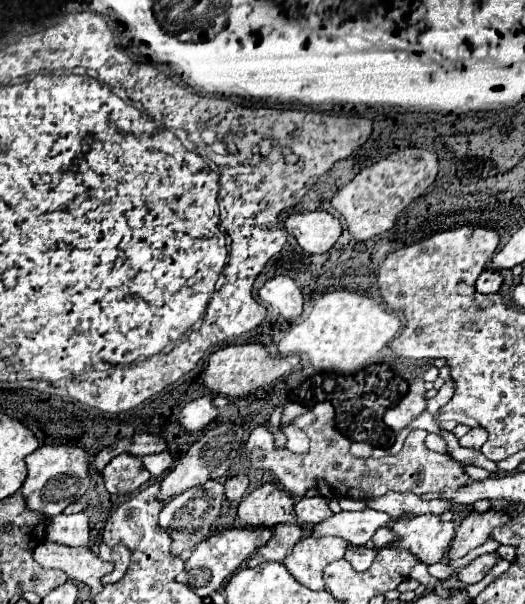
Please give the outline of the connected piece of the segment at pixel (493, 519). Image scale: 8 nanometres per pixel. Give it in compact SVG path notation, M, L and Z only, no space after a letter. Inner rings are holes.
M487 510L485 514L475 514L471 512L459 526L447 558L449 560L457 560L463 558L467 552L475 550L477 546L485 544L491 538L491 532L499 526L505 526L509 522L509 516L503 512L495 512L495 510Z

